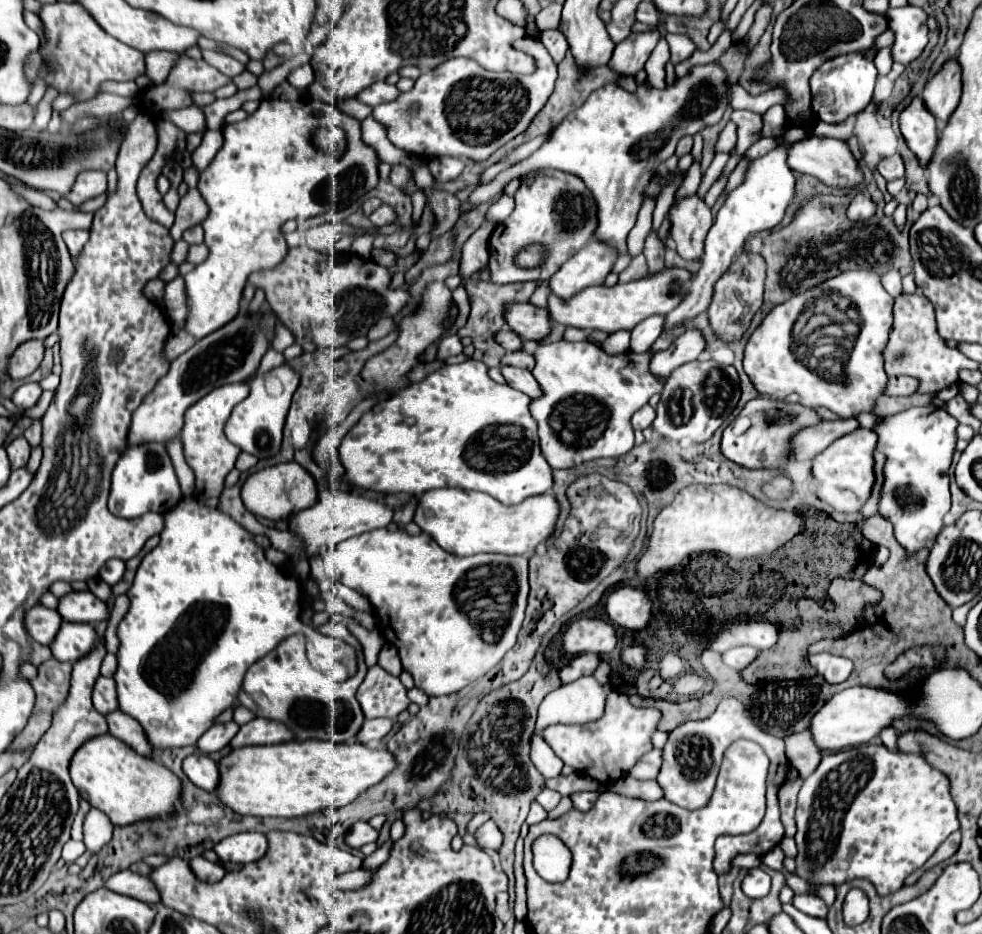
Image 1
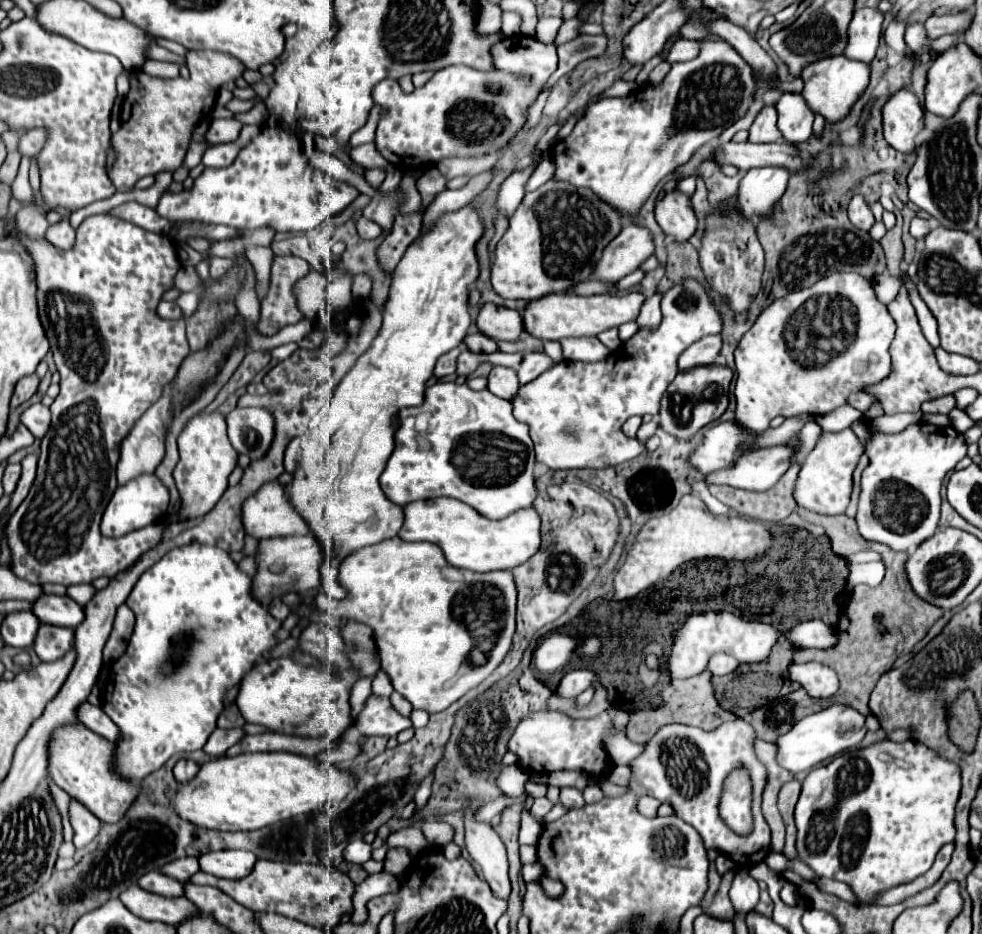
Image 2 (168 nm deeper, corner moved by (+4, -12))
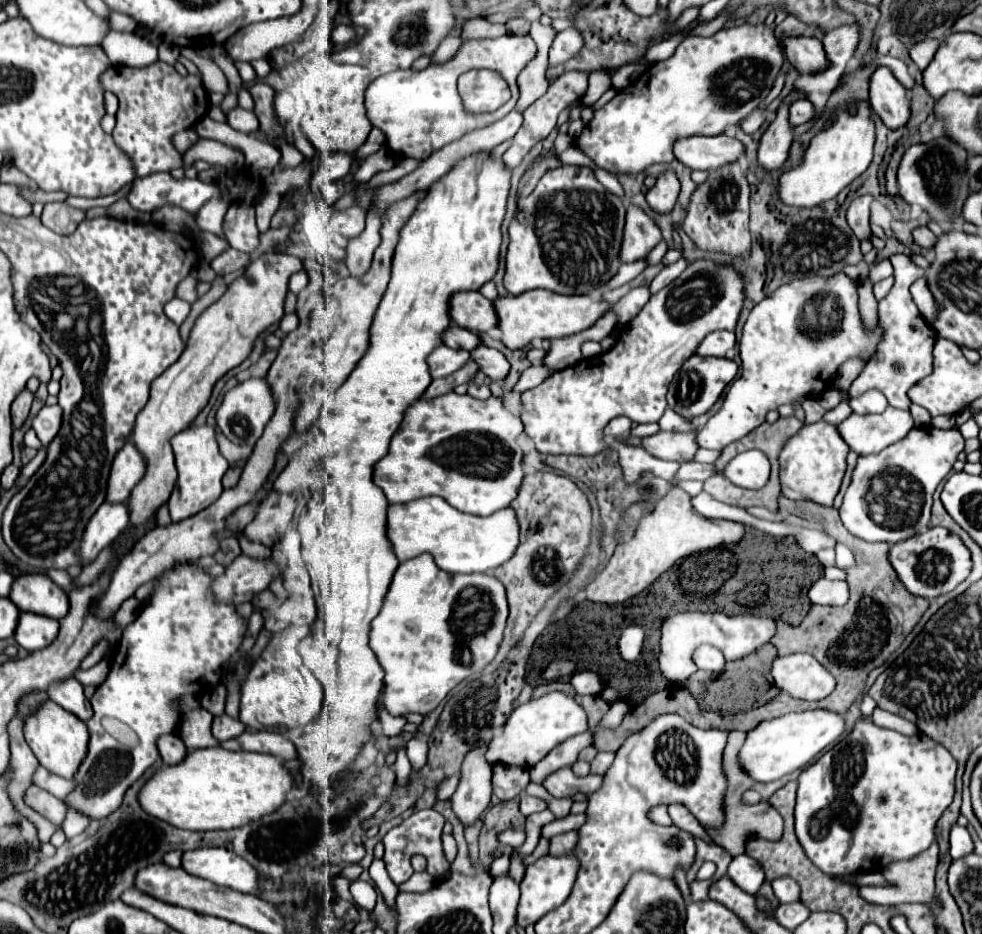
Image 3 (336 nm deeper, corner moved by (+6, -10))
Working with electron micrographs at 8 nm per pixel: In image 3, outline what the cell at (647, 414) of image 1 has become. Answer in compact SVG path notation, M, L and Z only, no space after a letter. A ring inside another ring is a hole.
M615 417L615 419L611 421L611 425L605 427L605 435L607 435L609 439L629 435L629 433L631 433L631 425L633 425L633 421L631 421L629 417Z

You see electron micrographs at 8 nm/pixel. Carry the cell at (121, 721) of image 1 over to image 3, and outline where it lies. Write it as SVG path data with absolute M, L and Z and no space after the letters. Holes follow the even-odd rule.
M75 677L63 681L61 685L59 683L51 685L47 695L49 695L51 701L61 705L65 711L77 715L81 721L89 721L91 719L91 713L93 713L91 703L83 695L83 685Z

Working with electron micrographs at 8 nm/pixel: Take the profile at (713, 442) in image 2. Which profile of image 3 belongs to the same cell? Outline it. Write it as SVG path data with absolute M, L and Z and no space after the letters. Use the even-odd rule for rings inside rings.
M697 429L687 431L687 433L665 433L659 431L653 437L645 437L645 439L637 439L631 437L629 441L635 445L645 447L651 455L665 459L665 461L691 461L695 457L695 453L699 451L699 445L695 441L697 437Z

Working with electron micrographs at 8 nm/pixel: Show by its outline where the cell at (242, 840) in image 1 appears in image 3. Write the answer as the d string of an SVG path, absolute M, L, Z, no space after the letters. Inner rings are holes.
M203 847L183 853L183 869L215 885L241 893L257 893L257 871L249 861L223 847Z

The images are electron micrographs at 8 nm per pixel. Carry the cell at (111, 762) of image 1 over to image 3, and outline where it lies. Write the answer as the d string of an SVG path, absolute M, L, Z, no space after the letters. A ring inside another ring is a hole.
M45 701L37 709L37 713L25 719L23 729L25 729L25 741L39 759L39 763L51 773L73 781L75 773L79 771L79 765L83 763L83 757L87 757L87 739L89 739L87 725L75 715L67 713L63 707L55 705L53 701Z

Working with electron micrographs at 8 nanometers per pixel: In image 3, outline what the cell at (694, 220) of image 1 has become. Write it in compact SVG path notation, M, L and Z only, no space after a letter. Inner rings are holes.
M667 171L667 173L659 175L655 187L649 189L647 203L655 213L667 215L673 211L677 197L679 197L679 179L675 177L673 171Z

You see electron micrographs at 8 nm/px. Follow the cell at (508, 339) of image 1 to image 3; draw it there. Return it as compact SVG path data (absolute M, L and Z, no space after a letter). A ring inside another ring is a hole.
M451 325L445 333L443 333L443 345L451 347L451 349L465 349L465 351L475 351L481 345L481 339L477 333Z

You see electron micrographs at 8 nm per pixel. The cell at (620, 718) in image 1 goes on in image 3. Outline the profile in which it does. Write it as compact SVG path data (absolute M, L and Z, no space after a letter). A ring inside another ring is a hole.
M559 691L547 693L539 699L531 699L529 703L517 707L509 715L509 719L503 727L503 733L491 741L487 761L491 765L505 763L505 765L515 765L515 767L527 769L527 767L537 765L557 745L561 745L563 741L567 741L573 735L583 733L585 729L587 729L585 711L573 697L563 695Z

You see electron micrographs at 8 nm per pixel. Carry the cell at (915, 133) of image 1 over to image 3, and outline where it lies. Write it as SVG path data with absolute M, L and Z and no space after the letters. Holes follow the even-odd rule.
M877 67L877 71L871 75L869 93L873 111L881 117L885 127L895 131L909 123L911 99L907 95L907 89L887 67Z

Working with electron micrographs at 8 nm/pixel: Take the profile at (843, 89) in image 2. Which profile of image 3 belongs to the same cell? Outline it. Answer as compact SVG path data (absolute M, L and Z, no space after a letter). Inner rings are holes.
M787 37L783 39L785 55L799 73L823 73L827 69L827 53L823 43L815 37Z

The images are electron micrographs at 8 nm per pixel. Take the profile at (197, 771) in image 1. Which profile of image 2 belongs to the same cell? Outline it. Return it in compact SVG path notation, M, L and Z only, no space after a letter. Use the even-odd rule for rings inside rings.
M179 759L179 761L175 763L175 767L173 767L175 779L177 779L179 783L185 783L185 781L193 779L193 777L197 775L197 771L199 771L199 765L197 765L195 761L191 761L191 759Z

